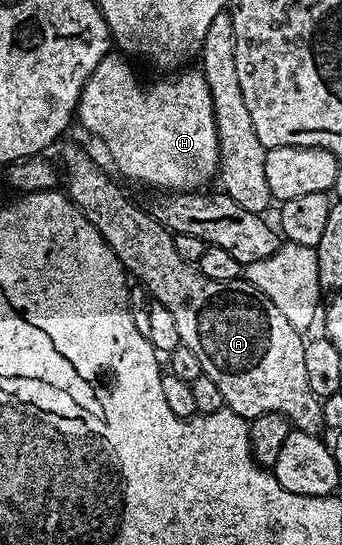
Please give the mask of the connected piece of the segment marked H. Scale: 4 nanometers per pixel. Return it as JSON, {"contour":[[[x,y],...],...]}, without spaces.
{"contour":[[[111,53],[105,55],[100,61],[100,65],[96,65],[96,69],[92,69],[92,73],[88,77],[88,81],[82,90],[82,96],[78,102],[76,112],[77,122],[82,122],[82,127],[86,131],[91,131],[96,138],[102,139],[104,146],[110,150],[110,159],[118,166],[118,171],[126,179],[131,179],[134,183],[143,183],[146,187],[162,187],[166,193],[194,193],[205,185],[209,179],[213,180],[218,173],[218,134],[216,133],[216,113],[212,109],[212,93],[208,90],[208,81],[202,76],[201,70],[182,69],[171,79],[158,79],[155,83],[138,83],[138,79],[134,76],[134,71],[126,63],[127,60],[121,54]]]}

